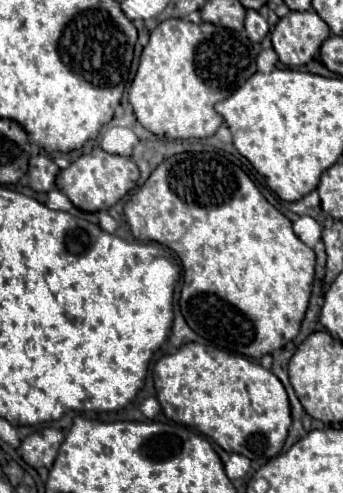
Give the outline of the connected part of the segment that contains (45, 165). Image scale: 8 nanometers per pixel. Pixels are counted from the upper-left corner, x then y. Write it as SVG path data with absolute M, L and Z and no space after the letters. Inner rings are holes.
M38 154L30 158L30 168L28 168L28 182L30 188L36 192L50 192L54 188L54 178L58 174L58 166L54 164L52 158Z

